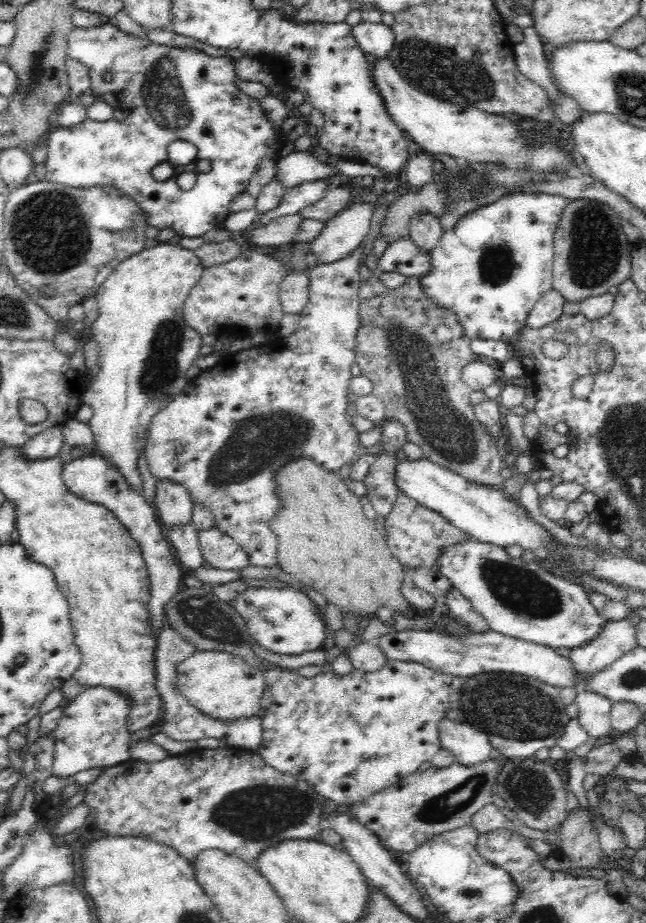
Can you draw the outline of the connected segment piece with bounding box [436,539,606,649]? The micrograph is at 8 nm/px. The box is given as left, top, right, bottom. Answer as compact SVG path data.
M474 539L458 541L443 546L436 562L440 575L471 603L489 630L504 636L552 649L574 649L592 641L606 624L574 579L557 575L536 560L512 559L499 546Z

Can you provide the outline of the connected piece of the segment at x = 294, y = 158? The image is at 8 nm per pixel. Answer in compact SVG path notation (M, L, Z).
M292 151L277 161L276 181L286 191L320 179L332 179L335 175L342 177L335 167L319 162L309 151Z

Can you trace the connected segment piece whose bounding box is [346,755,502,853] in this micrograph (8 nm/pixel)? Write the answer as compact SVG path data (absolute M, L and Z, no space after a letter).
M496 755L485 758L475 765L462 765L456 761L444 768L431 766L424 771L414 771L406 778L402 778L396 785L390 785L388 788L374 793L364 802L352 804L346 809L350 808L352 817L374 832L384 848L410 853L434 835L470 825L472 815L486 804L491 803L490 798L492 798L496 778L498 778L501 768L502 762Z

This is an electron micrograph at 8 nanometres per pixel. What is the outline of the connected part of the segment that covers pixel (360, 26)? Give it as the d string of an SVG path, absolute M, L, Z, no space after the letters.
M360 22L351 26L351 35L369 59L386 57L394 44L394 33L383 23Z

